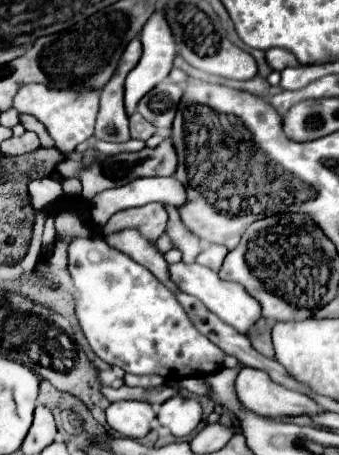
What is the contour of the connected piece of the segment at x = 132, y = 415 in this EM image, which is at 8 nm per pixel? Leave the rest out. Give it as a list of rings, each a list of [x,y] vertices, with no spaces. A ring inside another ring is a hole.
[[[116,401],[106,409],[106,421],[110,429],[122,437],[140,439],[150,431],[150,423],[156,419],[156,411],[150,403],[142,401]]]

